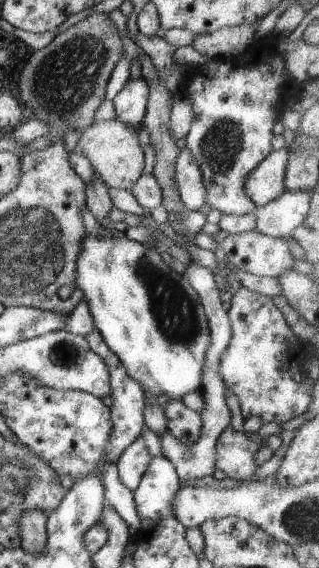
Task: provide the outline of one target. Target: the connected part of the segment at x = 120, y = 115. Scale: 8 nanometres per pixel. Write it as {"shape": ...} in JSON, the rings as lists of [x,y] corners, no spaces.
{"shape":[[[143,76],[129,78],[113,99],[116,118],[136,129],[140,128],[147,110],[149,93],[149,83]]]}

